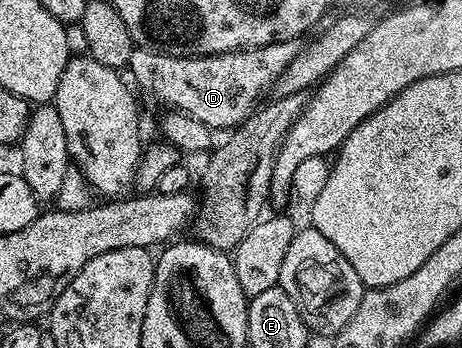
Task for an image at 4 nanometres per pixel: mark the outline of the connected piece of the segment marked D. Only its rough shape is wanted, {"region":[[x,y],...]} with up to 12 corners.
{"region":[[292,39],[219,55],[135,46],[133,86],[211,129],[256,110]]}

